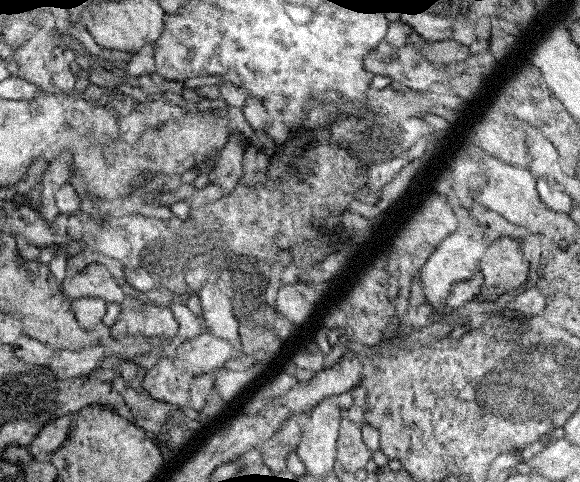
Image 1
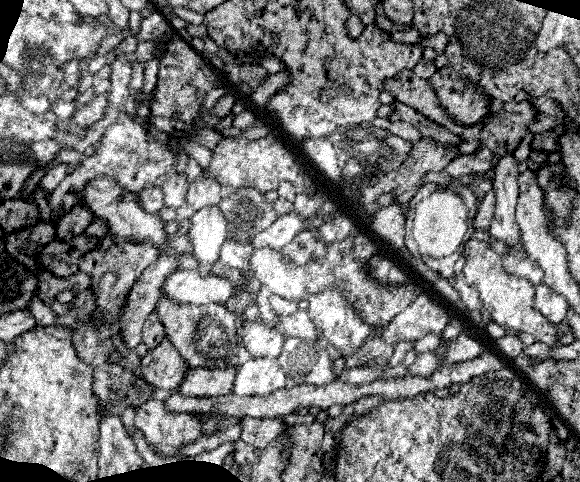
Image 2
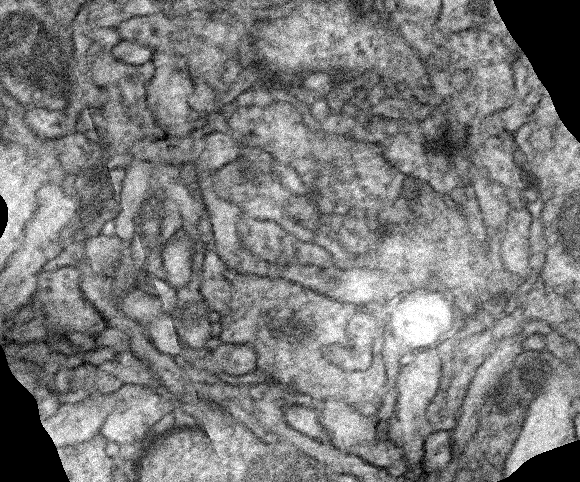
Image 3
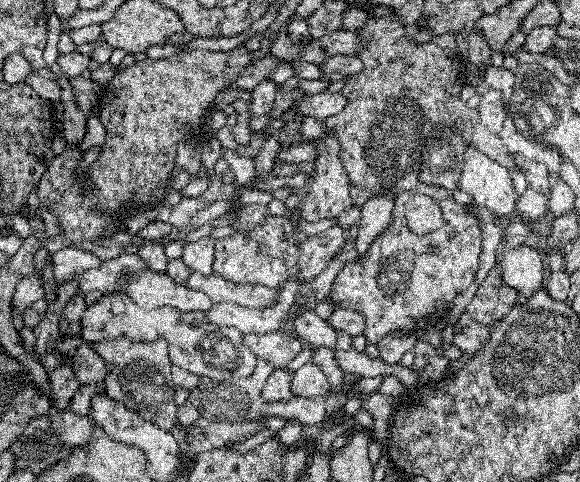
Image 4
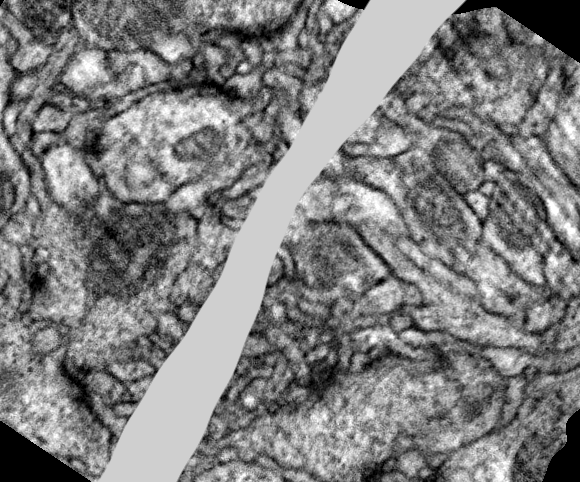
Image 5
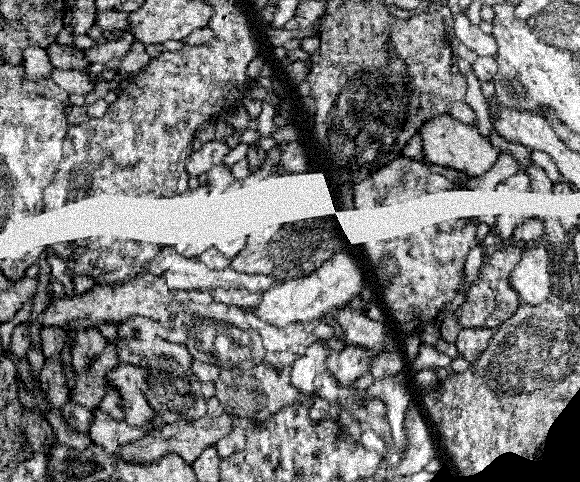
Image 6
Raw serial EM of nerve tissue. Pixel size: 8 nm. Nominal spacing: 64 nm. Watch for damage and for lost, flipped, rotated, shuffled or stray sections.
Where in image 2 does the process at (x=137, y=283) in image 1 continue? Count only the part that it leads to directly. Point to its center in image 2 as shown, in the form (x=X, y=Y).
(x=151, y=198)

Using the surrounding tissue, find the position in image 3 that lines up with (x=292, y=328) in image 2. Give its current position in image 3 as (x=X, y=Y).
(x=204, y=282)

